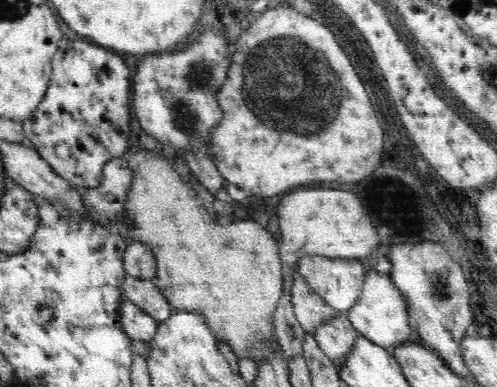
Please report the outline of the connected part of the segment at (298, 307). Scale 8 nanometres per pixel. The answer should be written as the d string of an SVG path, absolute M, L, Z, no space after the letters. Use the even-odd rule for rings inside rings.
M297 272L294 274L291 296L294 314L305 333L315 333L325 324L346 315L346 312L329 306L323 297L313 292Z

